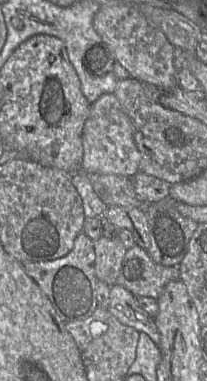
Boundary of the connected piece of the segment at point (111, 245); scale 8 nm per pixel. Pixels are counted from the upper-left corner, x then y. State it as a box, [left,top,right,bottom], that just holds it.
[93,236,127,286]

